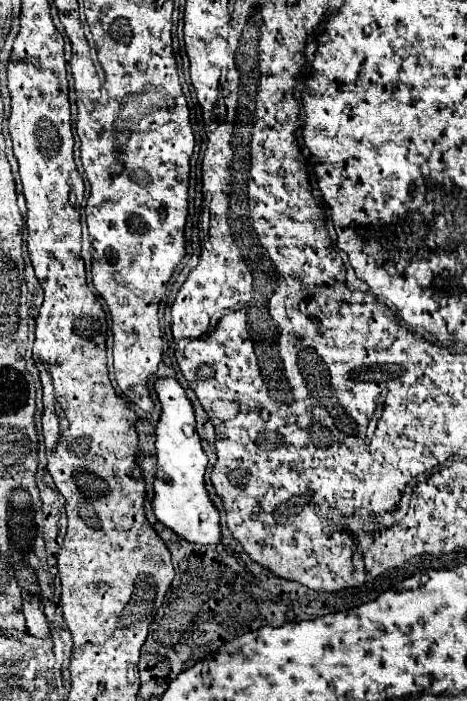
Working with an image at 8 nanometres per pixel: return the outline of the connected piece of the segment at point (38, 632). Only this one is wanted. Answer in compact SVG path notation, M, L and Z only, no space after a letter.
M31 596L23 602L25 608L25 620L27 620L27 628L31 632L31 636L37 636L41 640L51 640L51 630L49 630L49 622L43 614L43 604L41 598Z

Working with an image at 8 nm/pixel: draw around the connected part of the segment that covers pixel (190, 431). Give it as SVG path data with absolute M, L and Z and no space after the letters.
M159 378L155 382L159 402L163 406L157 424L157 474L155 474L155 498L153 510L159 522L177 532L187 542L217 544L221 540L221 518L207 488L205 470L209 464L203 452L201 438L195 426L195 410L191 400L185 396L183 386L175 378Z

